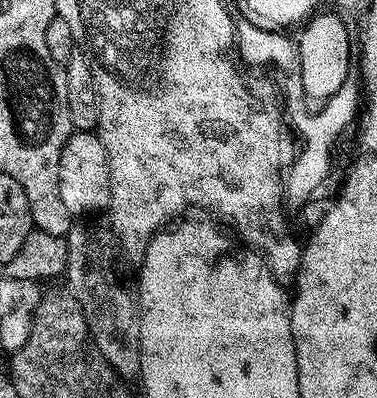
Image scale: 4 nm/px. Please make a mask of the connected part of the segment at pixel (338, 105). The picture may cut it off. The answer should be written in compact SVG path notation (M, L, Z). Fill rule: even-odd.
M352 65L345 77L345 85L341 85L341 89L337 89L337 93L333 93L333 97L325 100L320 107L323 107L320 111L311 113L311 127L307 127L307 136L302 138L303 148L285 175L285 199L290 206L292 203L295 207L303 207L314 197L315 190L326 181L327 174L331 171L331 150L334 149L335 142L342 137L343 130L351 122L356 122L360 114L361 71L358 66Z

